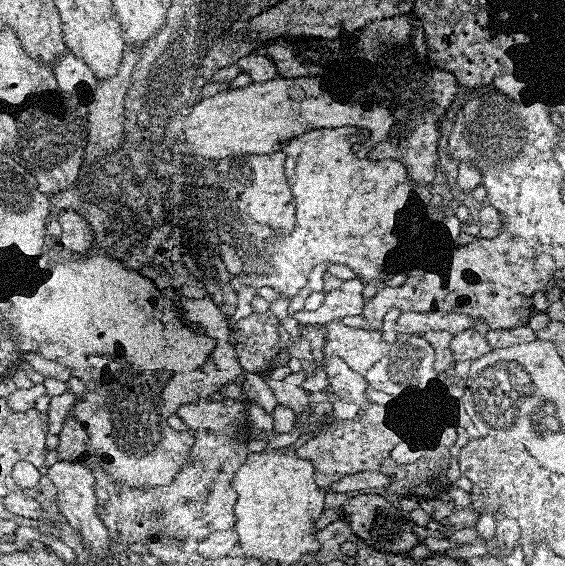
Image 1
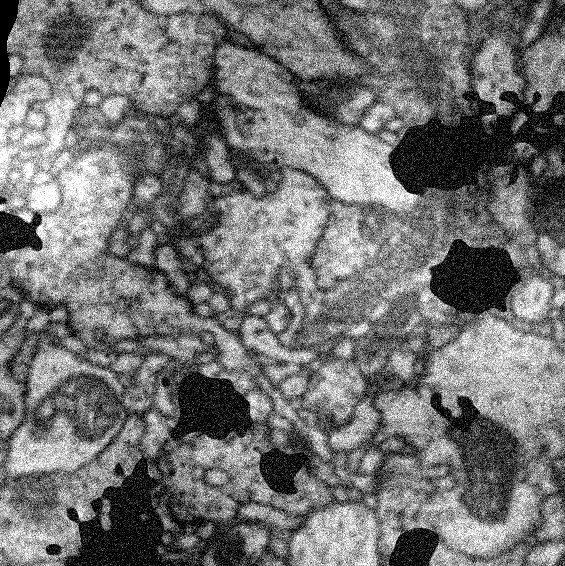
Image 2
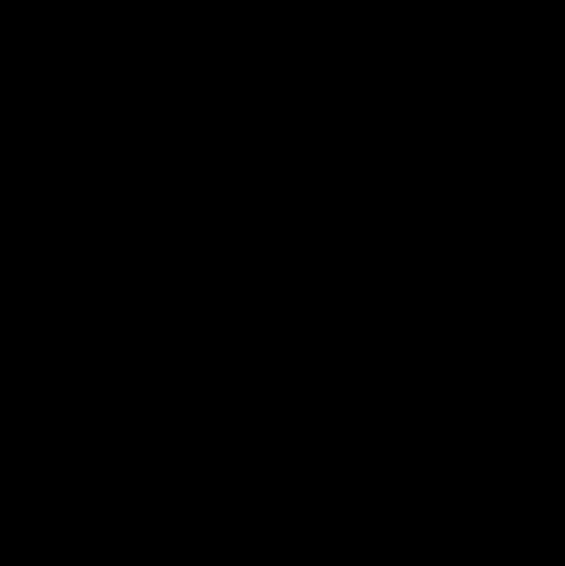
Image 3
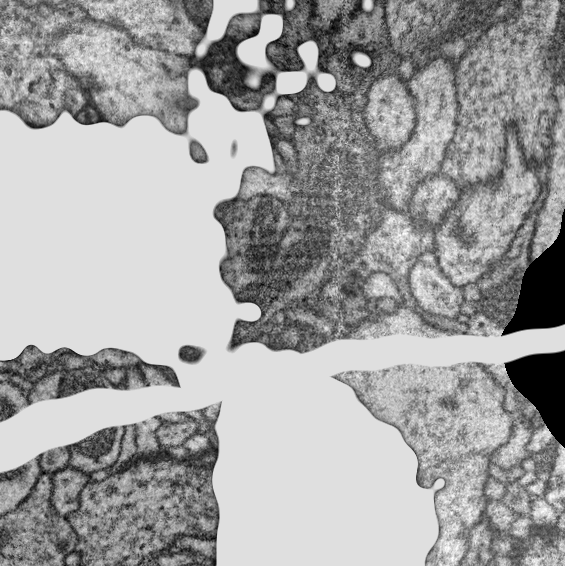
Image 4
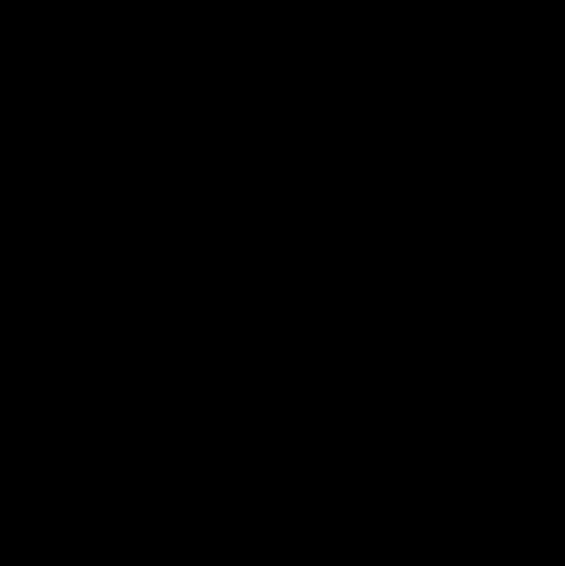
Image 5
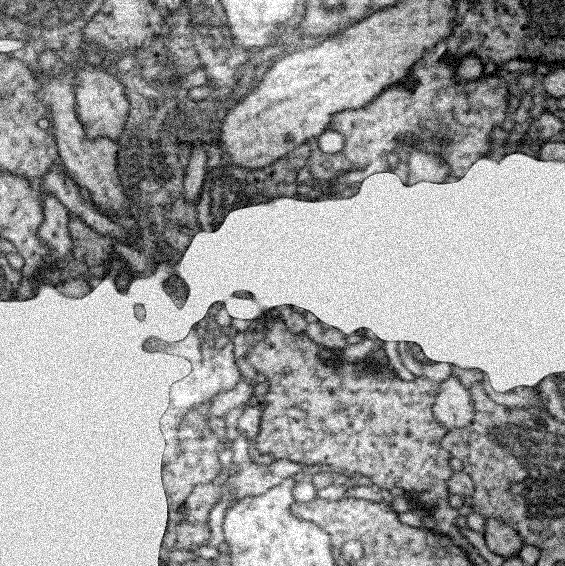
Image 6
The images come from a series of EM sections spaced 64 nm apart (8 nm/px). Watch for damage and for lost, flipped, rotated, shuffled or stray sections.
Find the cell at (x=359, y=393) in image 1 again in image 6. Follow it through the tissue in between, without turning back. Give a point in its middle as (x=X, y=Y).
(x=336, y=338)

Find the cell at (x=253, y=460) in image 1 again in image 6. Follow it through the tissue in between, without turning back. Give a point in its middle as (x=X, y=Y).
(x=286, y=564)

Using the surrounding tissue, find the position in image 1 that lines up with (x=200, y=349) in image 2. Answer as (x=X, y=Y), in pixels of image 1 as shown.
(x=399, y=321)

